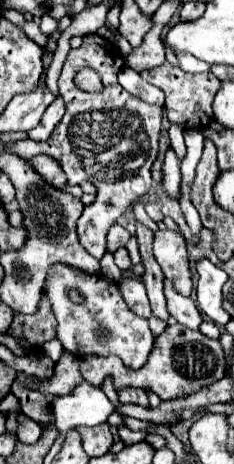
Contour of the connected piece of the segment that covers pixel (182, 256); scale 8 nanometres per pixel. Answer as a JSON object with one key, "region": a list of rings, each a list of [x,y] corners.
{"region":[[[164,230],[154,234],[154,258],[160,264],[164,276],[176,286],[182,296],[192,292],[192,276],[188,270],[186,240],[180,230]]]}

